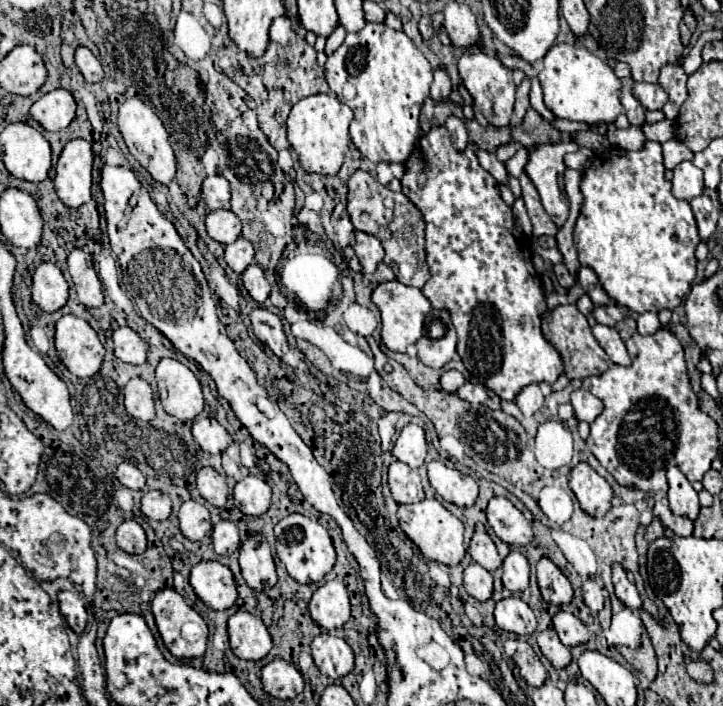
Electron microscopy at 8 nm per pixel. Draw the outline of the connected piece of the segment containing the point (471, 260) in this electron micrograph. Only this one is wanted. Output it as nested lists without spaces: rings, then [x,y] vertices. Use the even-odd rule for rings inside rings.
[[[432,126],[430,132],[418,138],[416,148],[402,164],[404,176],[400,182],[402,192],[422,212],[426,222],[426,264],[430,268],[430,280],[422,288],[424,296],[432,308],[448,310],[458,332],[458,354],[472,380],[488,386],[502,400],[512,400],[528,384],[554,384],[564,370],[564,362],[542,332],[546,294],[532,266],[532,248],[524,232],[516,230],[512,208],[500,198],[496,178],[480,166],[476,150],[480,148],[474,142],[470,142],[466,150],[456,150],[446,126]]]

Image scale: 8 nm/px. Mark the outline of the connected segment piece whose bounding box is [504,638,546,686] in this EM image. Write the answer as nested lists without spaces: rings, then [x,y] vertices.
[[[506,638],[504,652],[512,658],[512,662],[518,666],[522,678],[528,682],[528,686],[542,686],[546,680],[546,670],[540,664],[540,658],[532,650],[532,646],[526,640],[520,638]]]

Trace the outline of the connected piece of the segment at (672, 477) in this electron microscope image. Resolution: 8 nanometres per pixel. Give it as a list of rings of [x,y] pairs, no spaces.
[[[672,466],[668,470],[668,500],[670,500],[670,510],[676,516],[688,516],[690,520],[694,520],[700,512],[700,504],[698,504],[698,492],[692,488],[692,484],[688,482],[688,478],[682,474],[682,470],[678,466]]]

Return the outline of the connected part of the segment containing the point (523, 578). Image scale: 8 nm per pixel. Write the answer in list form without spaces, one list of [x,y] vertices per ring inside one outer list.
[[[510,550],[510,554],[504,558],[502,568],[504,568],[504,574],[502,574],[504,588],[508,588],[510,592],[522,592],[528,588],[530,564],[522,552]]]

